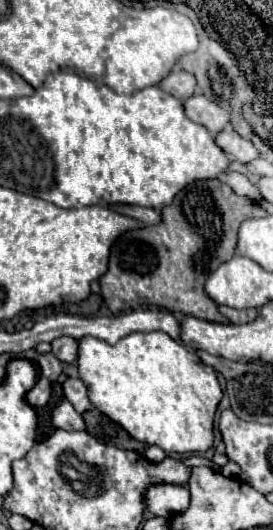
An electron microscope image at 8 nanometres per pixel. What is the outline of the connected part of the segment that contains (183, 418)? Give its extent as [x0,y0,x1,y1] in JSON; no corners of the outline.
[78,331,222,453]

